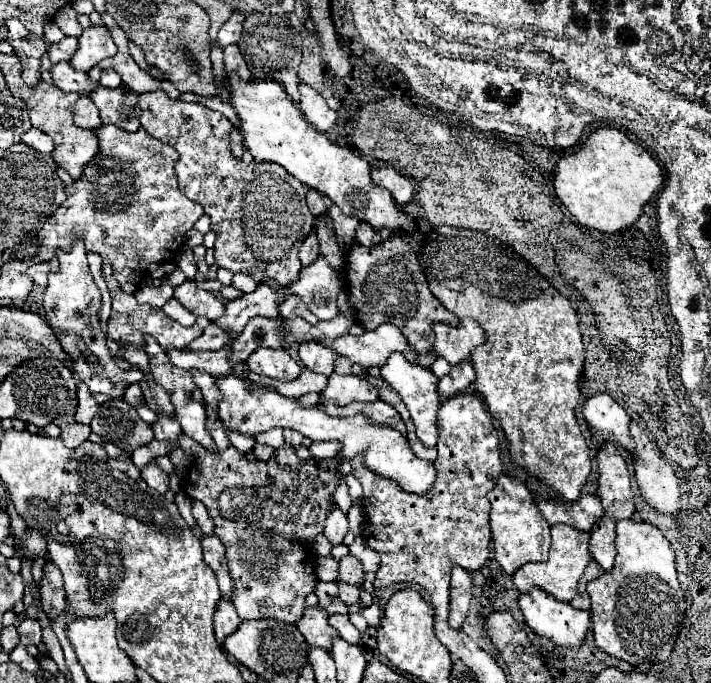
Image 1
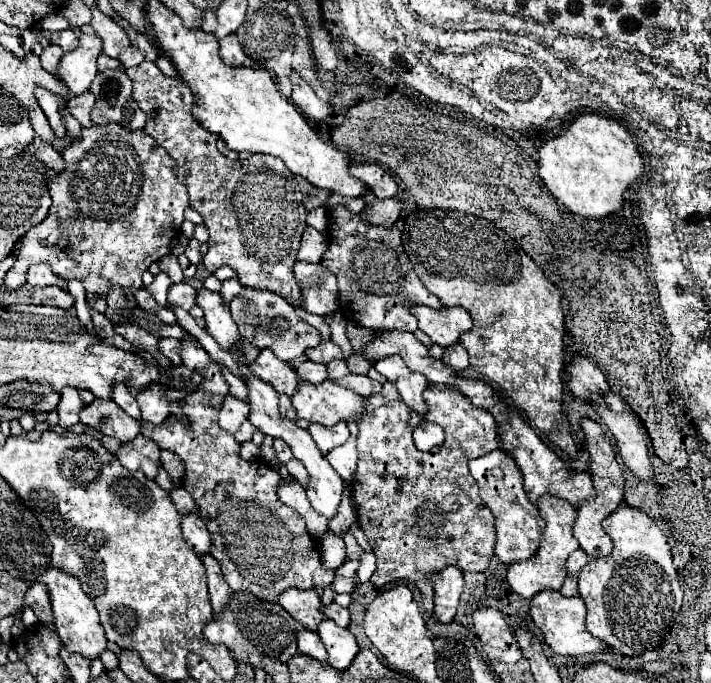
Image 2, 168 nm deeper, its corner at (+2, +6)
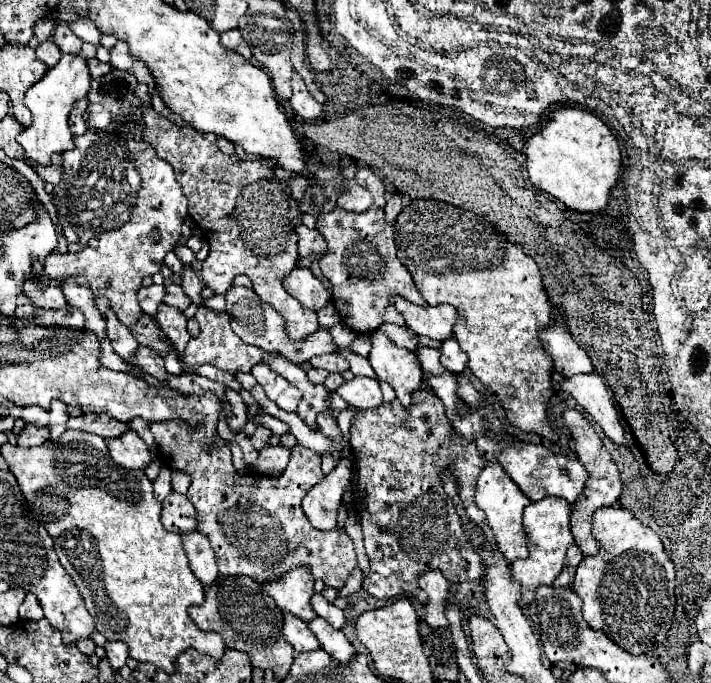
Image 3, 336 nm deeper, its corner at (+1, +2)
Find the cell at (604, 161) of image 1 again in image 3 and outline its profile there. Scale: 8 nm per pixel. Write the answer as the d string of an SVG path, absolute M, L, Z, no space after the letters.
M576 107L554 109L546 125L526 141L526 167L534 187L580 213L602 211L608 205L610 189L622 171L620 161L620 147L612 131L596 115Z

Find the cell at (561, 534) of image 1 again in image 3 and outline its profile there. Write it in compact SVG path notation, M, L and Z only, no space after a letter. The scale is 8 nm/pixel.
M546 497L542 501L530 503L524 509L524 531L528 537L528 557L510 563L512 579L522 587L520 605L528 605L540 585L552 585L564 565L566 549L574 543L574 537L570 533L570 503L562 497Z

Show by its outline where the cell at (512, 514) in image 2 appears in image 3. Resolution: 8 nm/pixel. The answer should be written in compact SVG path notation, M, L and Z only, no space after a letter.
M502 467L496 469L496 473L488 473L486 469L480 473L478 477L478 485L476 485L476 505L484 511L486 515L486 523L490 525L494 537L496 537L496 545L498 549L504 553L504 557L512 563L514 559L526 557L528 555L528 547L526 547L526 537L524 537L524 527L522 527L522 511L526 505L530 505L530 499L516 487L516 485L506 485L508 475L502 471Z

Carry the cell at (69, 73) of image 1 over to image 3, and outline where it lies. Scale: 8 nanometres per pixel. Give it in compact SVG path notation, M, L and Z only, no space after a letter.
M42 41L38 47L36 47L36 55L38 59L42 59L48 67L54 67L60 57L62 57L62 51L58 49L58 45L54 41Z

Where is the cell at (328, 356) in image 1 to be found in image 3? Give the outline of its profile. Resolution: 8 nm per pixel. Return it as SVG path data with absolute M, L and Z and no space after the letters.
M330 353L330 355L318 355L318 357L312 357L310 359L310 365L312 367L318 367L318 369L326 369L330 373L342 373L348 369L348 361L340 355L340 353Z

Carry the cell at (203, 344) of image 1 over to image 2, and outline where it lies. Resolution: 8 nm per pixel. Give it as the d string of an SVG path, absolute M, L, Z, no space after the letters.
M171 337L159 339L159 349L161 349L161 353L163 353L167 359L175 361L175 365L181 365L181 355L179 355L179 351L181 351L181 341L179 341L179 339L171 339Z

